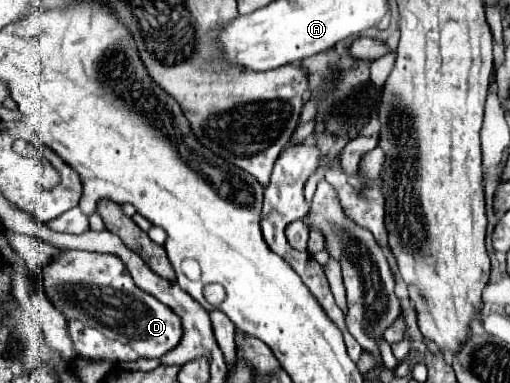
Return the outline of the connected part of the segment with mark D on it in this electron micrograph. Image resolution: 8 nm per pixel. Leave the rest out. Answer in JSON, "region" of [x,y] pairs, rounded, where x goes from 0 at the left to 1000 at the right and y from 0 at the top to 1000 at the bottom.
{"region":[[[118,653],[94,679],[82,710],[82,752],[106,804],[133,836],[133,872],[157,935],[180,945],[310,935],[310,919],[329,919],[349,903],[357,883],[353,825],[302,773],[275,762],[231,668]]]}

